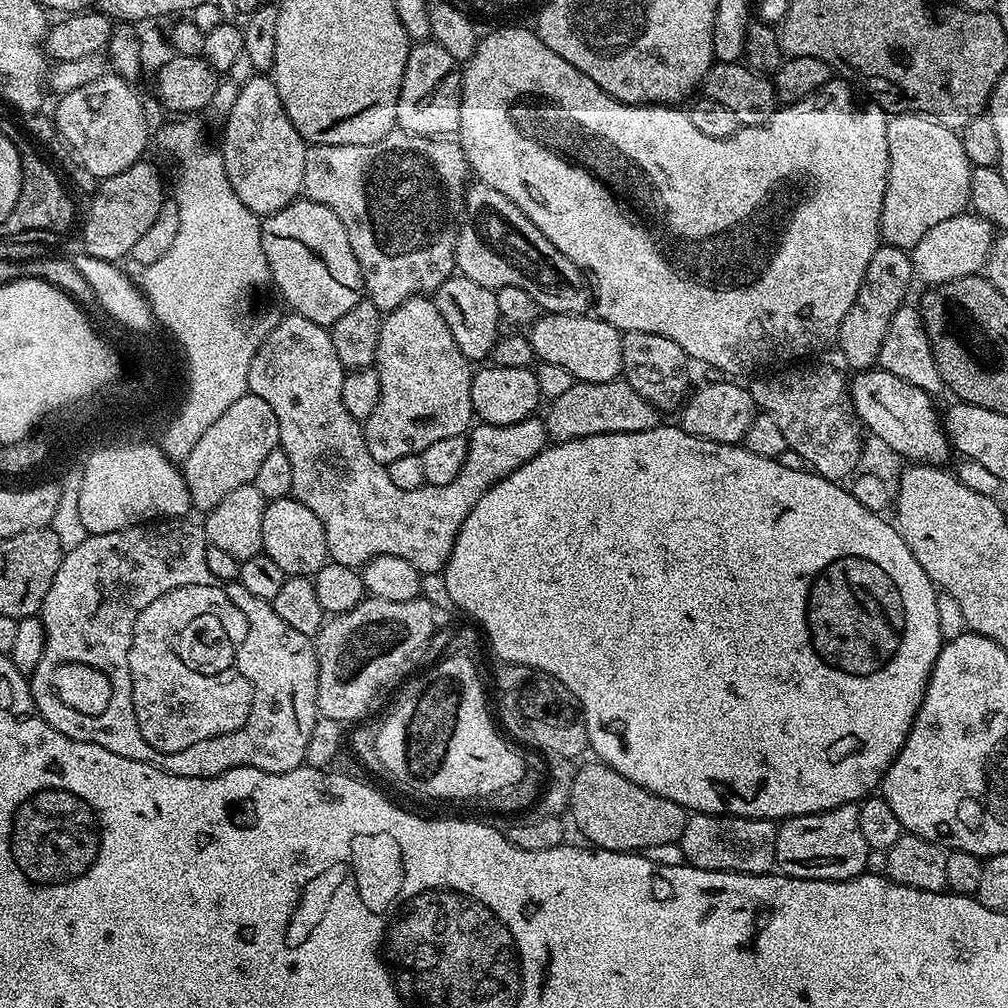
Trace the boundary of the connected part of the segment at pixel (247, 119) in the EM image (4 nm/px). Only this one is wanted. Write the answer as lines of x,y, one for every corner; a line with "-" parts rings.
264,74
252,76
241,83
236,102
225,117
220,153
235,194
253,213
266,217
299,197
304,184
308,144
290,122
271,77

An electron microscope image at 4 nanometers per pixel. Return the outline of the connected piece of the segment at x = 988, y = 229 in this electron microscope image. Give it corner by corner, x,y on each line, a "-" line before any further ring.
968,210
954,218
946,218
946,222
938,222
938,226
926,230
926,234
922,234
922,238
910,250
915,279
919,283
921,280
924,286
931,286
977,275
991,254
993,239
992,224

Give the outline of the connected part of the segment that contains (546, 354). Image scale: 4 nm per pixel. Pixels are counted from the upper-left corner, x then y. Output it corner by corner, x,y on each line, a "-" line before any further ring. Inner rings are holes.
544,312
527,329
526,335
537,361
570,370
573,381
586,384
610,382
624,371
622,334
595,314
575,316

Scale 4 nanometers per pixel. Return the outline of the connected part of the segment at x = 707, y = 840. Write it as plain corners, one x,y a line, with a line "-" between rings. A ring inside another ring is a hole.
705,812
689,815
686,830
678,841
684,863
711,872
737,872
767,876
776,868
777,821
745,816
711,816

